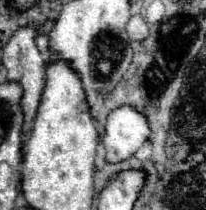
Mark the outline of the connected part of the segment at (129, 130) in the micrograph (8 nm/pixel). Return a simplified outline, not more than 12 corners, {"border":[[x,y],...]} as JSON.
{"border":[[134,106],[110,112],[106,160],[130,158],[150,138],[148,118]]}

